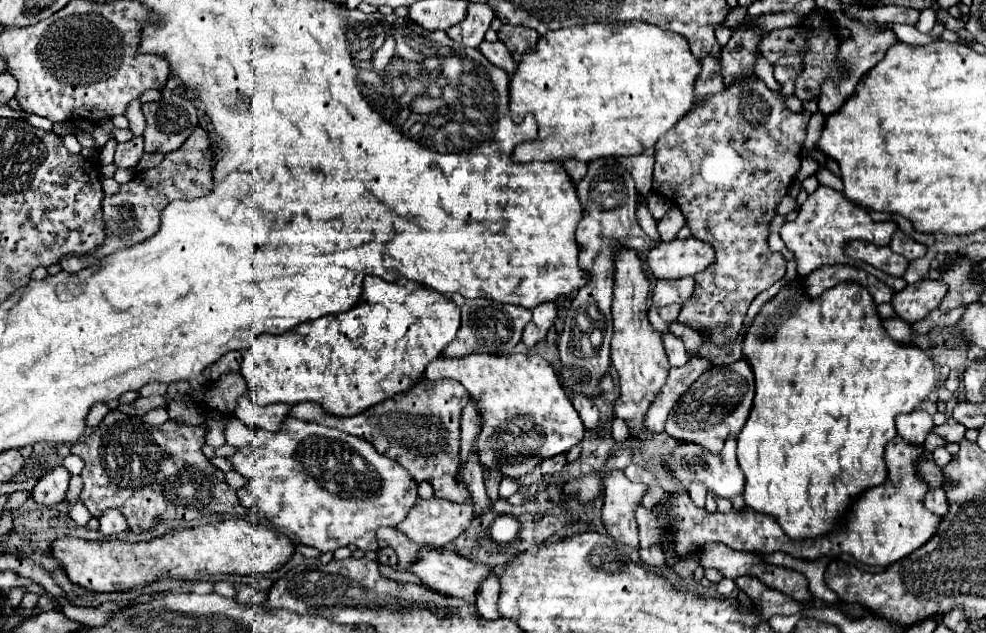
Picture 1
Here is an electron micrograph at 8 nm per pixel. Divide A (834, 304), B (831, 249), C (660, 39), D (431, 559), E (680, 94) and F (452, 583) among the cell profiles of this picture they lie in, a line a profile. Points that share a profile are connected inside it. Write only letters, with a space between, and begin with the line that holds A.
A
B
C E
D F

